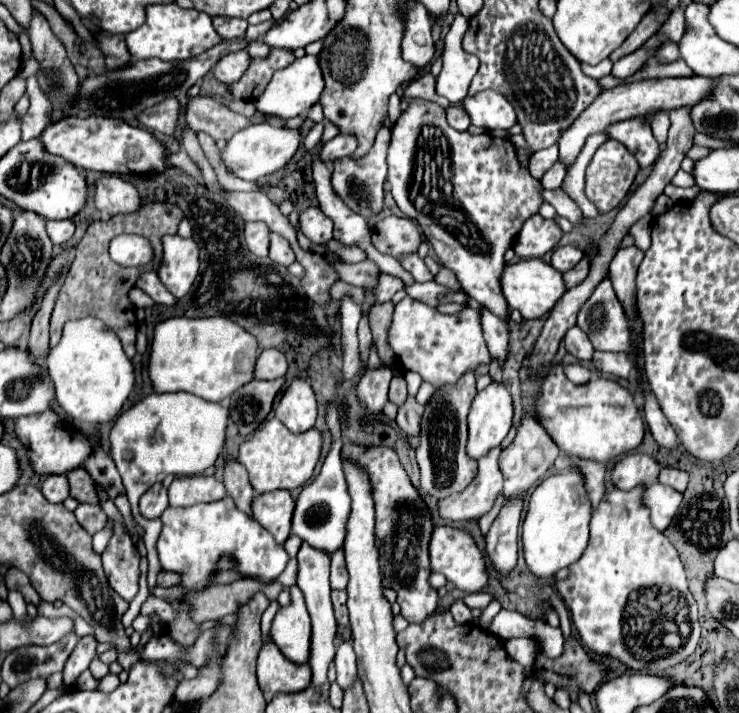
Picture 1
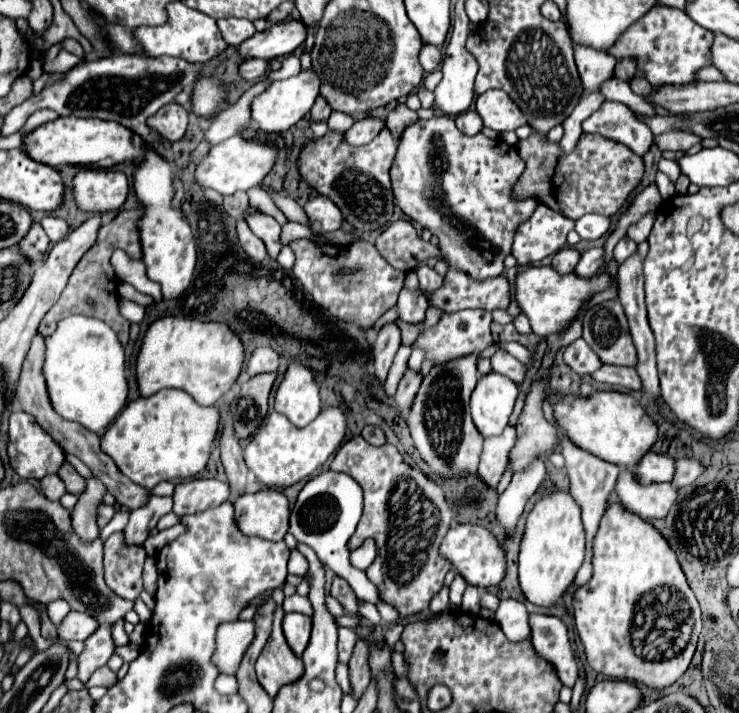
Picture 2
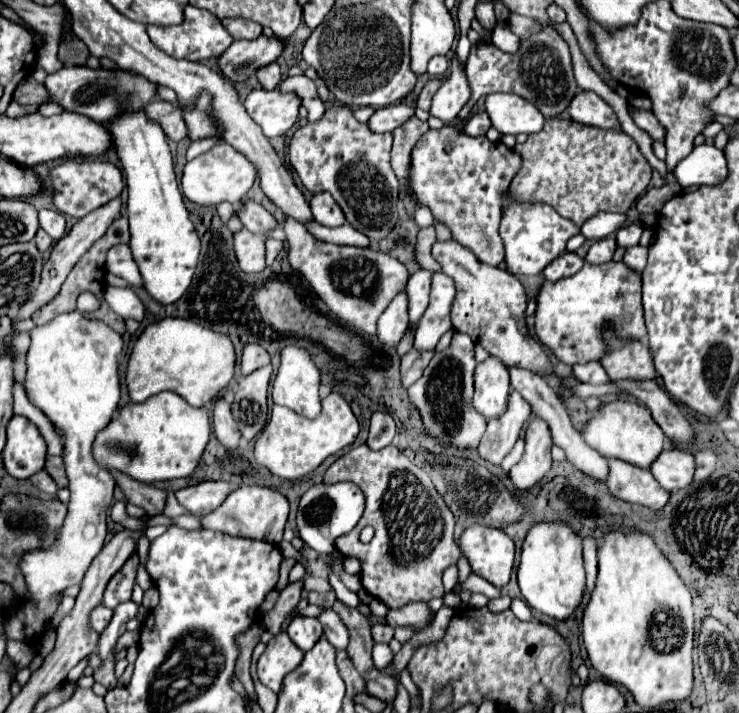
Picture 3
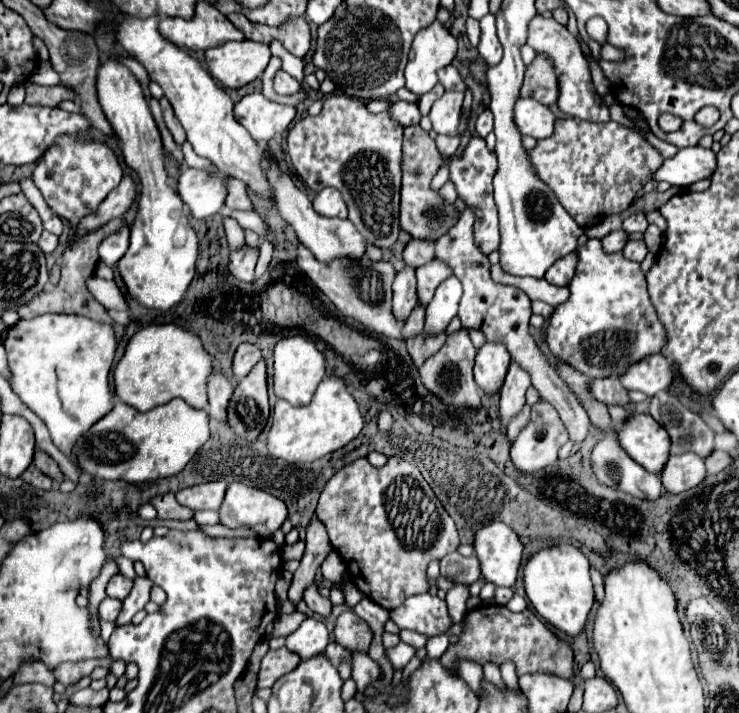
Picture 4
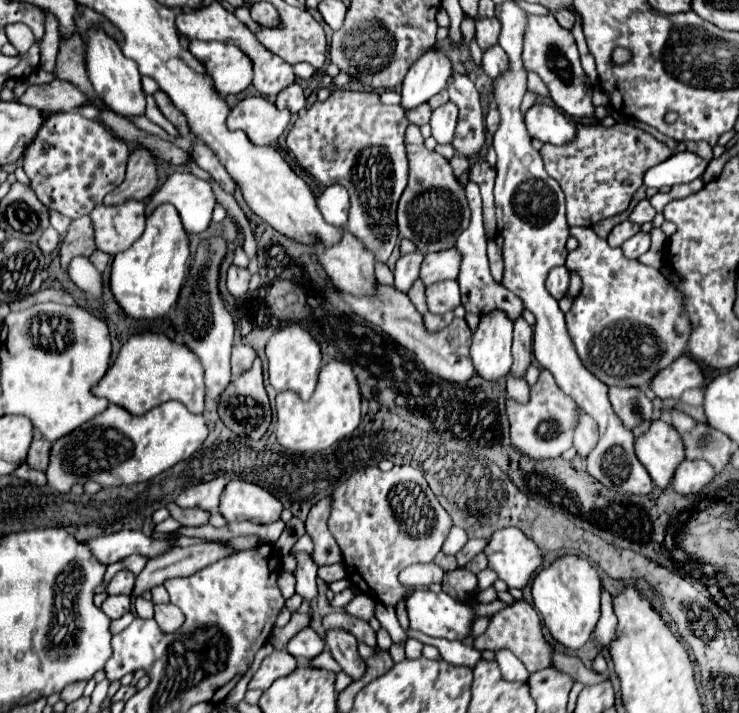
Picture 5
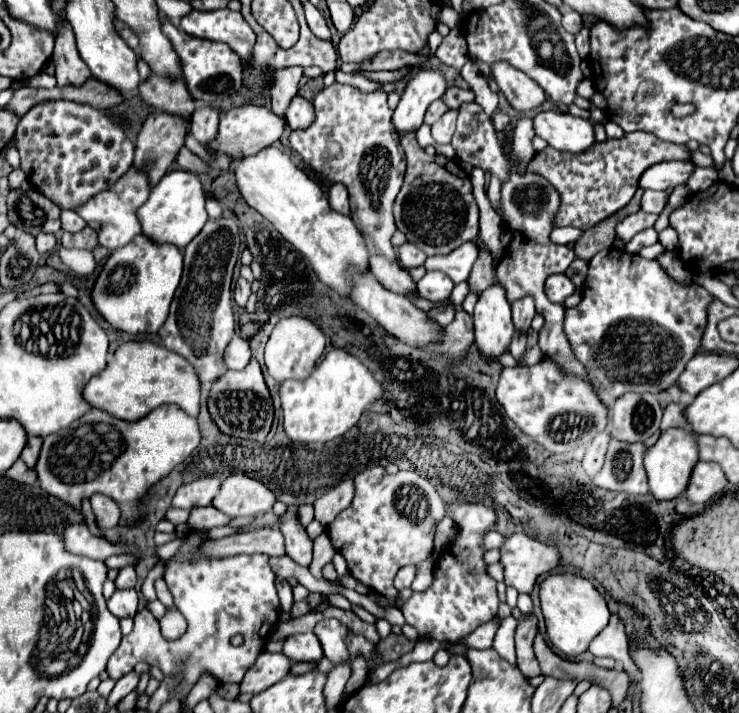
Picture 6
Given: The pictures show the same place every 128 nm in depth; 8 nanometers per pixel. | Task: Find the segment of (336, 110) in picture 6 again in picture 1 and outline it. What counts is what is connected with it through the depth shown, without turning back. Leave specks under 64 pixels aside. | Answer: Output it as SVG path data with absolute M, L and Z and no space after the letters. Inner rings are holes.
M382 126L380 132L376 134L376 140L372 144L372 152L364 156L364 160L352 160L346 156L344 160L334 160L332 166L332 188L334 192L342 198L342 202L356 214L364 216L366 220L372 220L376 214L382 212L384 208L384 180L386 180L386 150L390 144L390 128ZM356 184L356 186L354 186Z

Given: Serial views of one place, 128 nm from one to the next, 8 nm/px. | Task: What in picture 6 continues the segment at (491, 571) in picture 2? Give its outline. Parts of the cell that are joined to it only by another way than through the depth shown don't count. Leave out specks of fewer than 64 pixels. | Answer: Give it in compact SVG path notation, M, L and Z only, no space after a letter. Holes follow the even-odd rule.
M526 534L508 536L500 550L506 586L512 586L524 594L530 594L534 590L536 572L542 572L542 576L550 574L560 562L560 552L556 546L550 546Z

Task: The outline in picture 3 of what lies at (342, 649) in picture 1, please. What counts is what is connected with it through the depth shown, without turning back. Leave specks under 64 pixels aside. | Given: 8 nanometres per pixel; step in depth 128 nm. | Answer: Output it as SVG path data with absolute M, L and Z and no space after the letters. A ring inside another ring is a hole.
M324 608L322 614L318 616L318 620L320 620L322 626L324 626L324 636L326 636L326 640L328 640L334 648L342 650L342 648L348 646L348 630L346 630L346 626L342 624L340 616L336 616L336 612L332 612L332 608Z

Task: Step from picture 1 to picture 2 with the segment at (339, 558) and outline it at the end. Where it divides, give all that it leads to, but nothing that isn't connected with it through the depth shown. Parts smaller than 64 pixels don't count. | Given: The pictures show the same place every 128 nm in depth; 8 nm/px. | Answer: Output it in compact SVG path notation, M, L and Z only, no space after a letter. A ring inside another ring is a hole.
M340 576L334 578L330 594L344 606L346 614L356 616L356 612L358 612L358 600L356 600L356 594L352 592L352 588L348 586L348 582L344 578L340 578Z

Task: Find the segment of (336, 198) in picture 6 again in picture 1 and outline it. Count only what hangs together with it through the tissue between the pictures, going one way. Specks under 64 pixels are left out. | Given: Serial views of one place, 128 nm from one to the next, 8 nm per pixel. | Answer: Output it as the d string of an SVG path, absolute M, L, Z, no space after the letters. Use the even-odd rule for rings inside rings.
M318 206L306 208L300 214L300 226L302 234L314 244L324 244L332 238L332 220Z

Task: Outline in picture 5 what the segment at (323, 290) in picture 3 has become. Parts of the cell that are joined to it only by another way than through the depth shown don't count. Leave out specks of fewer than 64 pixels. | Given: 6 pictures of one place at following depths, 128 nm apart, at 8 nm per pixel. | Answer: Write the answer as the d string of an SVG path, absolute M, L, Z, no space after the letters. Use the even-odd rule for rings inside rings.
M380 286L380 294L374 298L354 298L354 296L344 296L342 292L338 292L338 294L344 302L348 302L352 306L352 310L358 316L380 326L400 346L414 352L422 360L422 364L428 372L432 372L444 380L450 380L450 382L466 382L472 376L472 372L474 372L474 366L470 360L472 330L468 328L464 318L454 318L452 324L448 328L442 328L440 332L428 332L422 324L422 316L418 314L418 310L410 302L410 298L394 288Z

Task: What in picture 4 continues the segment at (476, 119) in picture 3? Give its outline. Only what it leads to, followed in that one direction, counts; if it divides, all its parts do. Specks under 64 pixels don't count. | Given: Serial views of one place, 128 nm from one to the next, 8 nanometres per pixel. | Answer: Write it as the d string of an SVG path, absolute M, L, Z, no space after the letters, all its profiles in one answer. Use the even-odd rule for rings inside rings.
M484 110L484 112L478 116L478 120L476 120L476 132L478 132L482 138L486 138L486 136L492 132L492 122L494 122L492 112L490 112L490 110Z

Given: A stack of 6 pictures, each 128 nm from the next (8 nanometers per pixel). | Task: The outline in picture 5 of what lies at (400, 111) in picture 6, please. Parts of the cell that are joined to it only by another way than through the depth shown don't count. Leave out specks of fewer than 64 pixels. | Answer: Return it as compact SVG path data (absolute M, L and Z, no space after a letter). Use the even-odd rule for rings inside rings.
M430 48L424 56L420 56L402 82L400 106L404 108L404 112L428 102L432 96L442 92L450 74L452 66L442 50Z

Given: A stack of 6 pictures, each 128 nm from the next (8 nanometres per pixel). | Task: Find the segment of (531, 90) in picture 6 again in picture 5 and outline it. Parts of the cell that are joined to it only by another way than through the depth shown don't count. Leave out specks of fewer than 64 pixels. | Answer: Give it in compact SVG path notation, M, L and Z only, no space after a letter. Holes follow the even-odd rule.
M492 46L490 50L484 52L482 70L484 70L490 78L500 76L500 72L504 72L504 68L508 68L508 54L506 54L500 46Z

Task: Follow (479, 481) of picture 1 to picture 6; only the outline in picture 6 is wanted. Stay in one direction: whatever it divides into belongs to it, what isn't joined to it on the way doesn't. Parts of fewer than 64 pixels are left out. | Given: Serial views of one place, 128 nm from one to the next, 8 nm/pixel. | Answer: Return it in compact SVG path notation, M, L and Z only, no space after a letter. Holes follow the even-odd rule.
M524 296L516 302L512 302L512 318L514 318L514 326L518 330L530 330L530 322L536 314L536 308L534 308L534 300L532 296Z

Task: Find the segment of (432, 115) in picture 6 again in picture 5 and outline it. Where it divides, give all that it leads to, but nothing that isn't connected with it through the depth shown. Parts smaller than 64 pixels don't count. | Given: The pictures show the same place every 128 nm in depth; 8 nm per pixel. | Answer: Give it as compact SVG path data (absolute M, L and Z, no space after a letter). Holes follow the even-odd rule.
M422 104L422 106L414 108L414 110L408 110L408 114L406 114L406 118L408 118L412 124L416 124L416 126L428 124L428 122L430 122L430 116L432 116L430 104Z

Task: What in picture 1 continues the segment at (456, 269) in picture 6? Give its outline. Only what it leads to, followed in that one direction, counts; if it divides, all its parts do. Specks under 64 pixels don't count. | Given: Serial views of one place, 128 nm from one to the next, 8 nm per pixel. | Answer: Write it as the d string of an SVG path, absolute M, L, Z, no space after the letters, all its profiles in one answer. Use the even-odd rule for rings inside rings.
M404 296L396 304L388 342L398 354L398 362L404 372L414 370L434 386L454 384L464 372L476 370L478 364L490 364L490 354L480 328L480 312L468 306L458 314L446 316L424 302Z

